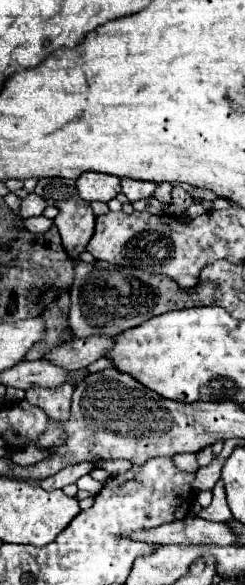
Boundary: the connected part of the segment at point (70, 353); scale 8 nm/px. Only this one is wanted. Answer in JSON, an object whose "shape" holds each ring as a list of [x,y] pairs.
{"shape":[[[104,336],[104,338],[72,338],[70,342],[64,342],[56,346],[54,350],[46,352],[42,360],[48,360],[64,370],[82,370],[88,364],[96,362],[102,358],[110,346],[114,344],[114,338]]]}

